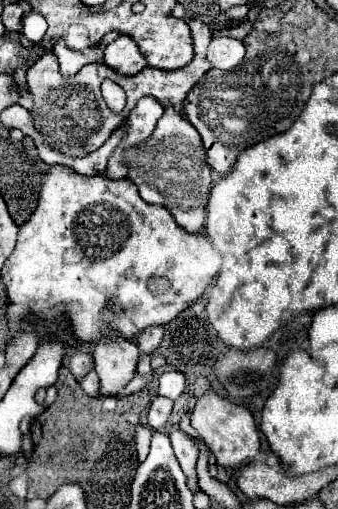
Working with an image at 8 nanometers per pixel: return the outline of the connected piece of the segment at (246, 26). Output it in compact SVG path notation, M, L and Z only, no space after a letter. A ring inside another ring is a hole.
M245 20L245 22L239 22L237 26L223 28L219 34L229 34L229 36L233 36L233 38L239 38L239 40L243 40L243 38L249 34L249 30L251 30L251 22L249 22L249 20Z

